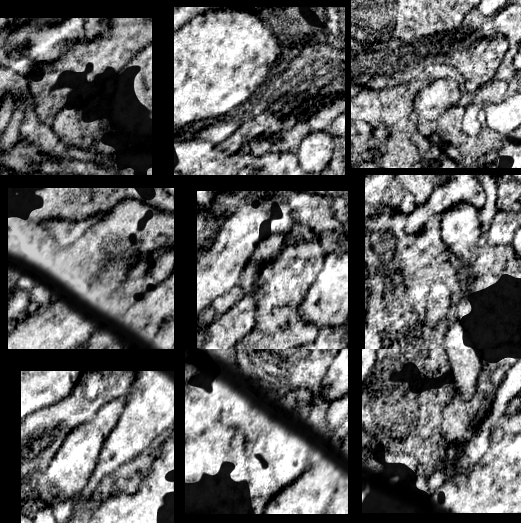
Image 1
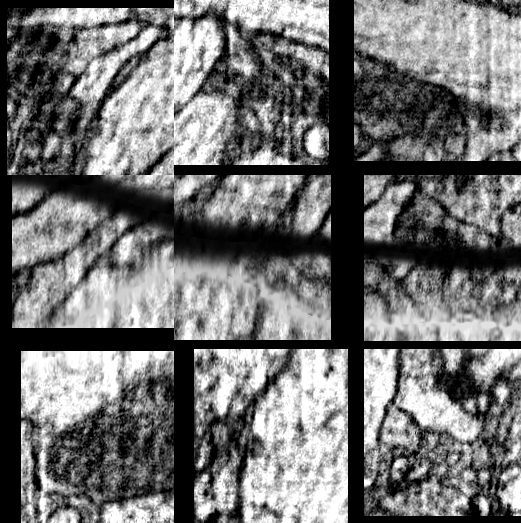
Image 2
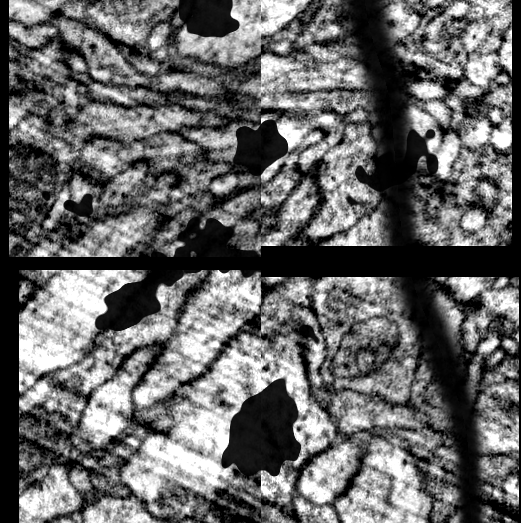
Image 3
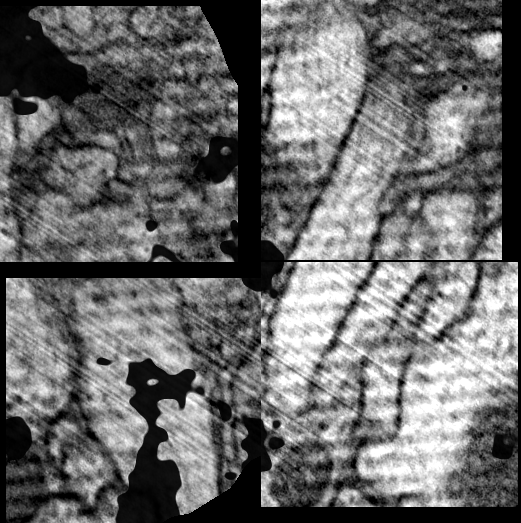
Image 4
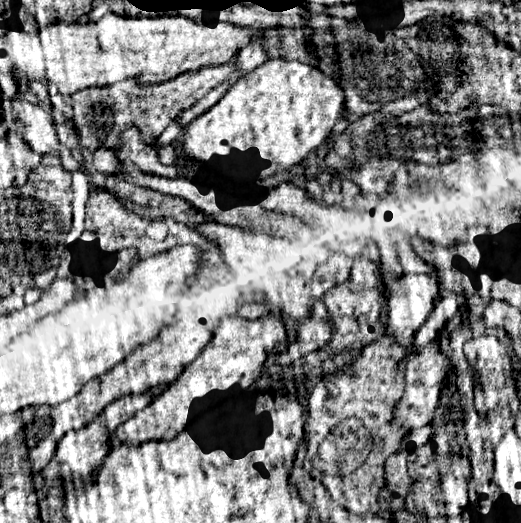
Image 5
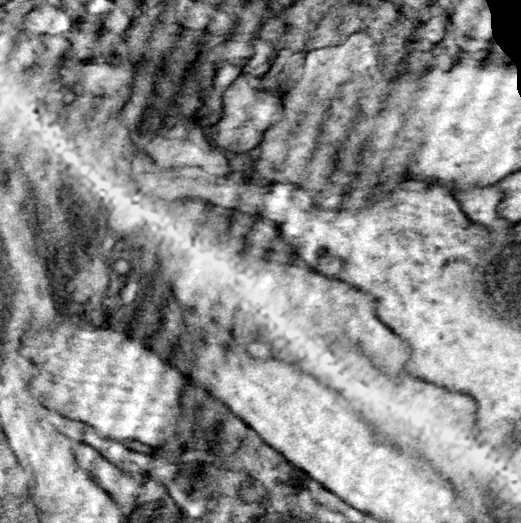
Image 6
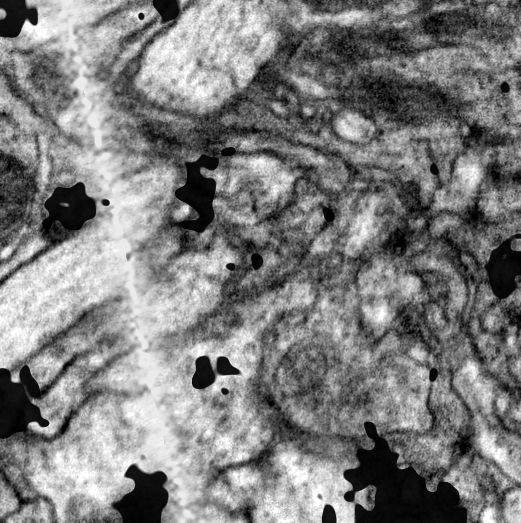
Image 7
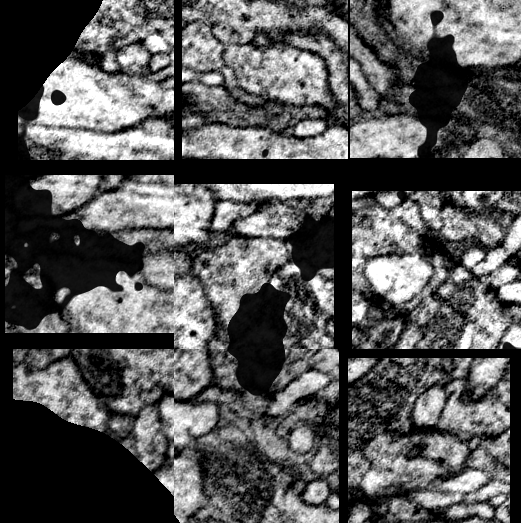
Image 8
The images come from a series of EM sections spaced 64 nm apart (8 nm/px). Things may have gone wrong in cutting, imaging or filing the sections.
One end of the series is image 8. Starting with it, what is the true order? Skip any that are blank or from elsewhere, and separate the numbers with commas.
8, 1, 3, 5, 7, 6, 4, 2

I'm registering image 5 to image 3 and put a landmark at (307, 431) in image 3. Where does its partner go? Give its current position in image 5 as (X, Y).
(275, 515)

